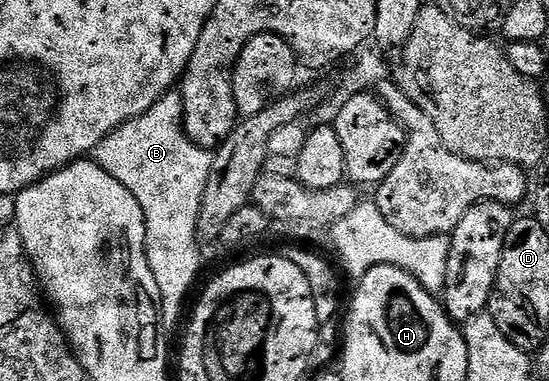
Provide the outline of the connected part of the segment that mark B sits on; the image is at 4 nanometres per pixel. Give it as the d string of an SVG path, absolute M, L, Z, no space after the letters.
M172 89L156 103L148 109L144 115L137 116L135 119L129 120L127 123L121 124L114 131L108 133L105 138L93 150L93 158L97 165L101 165L101 169L105 169L105 173L109 173L109 177L117 177L117 181L121 181L121 185L125 185L125 189L129 189L129 193L133 193L133 197L137 197L137 205L141 205L141 213L145 213L145 241L147 242L147 260L149 261L149 269L153 269L153 277L157 281L157 289L159 290L157 299L161 304L161 323L164 328L175 327L179 323L179 310L183 307L183 298L187 295L187 290L195 283L195 278L199 275L199 246L201 240L199 238L199 214L201 213L201 201L205 197L205 185L209 181L209 169L211 168L212 152L206 147L198 147L183 129L183 97L178 90Z

